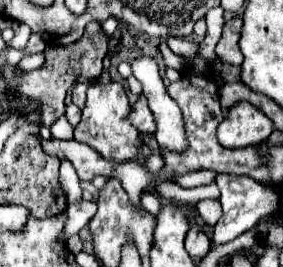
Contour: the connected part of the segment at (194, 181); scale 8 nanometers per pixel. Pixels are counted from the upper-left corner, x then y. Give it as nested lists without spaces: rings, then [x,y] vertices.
[[[200,170],[200,172],[190,172],[190,174],[176,176],[172,182],[176,182],[178,186],[184,186],[184,188],[194,188],[194,186],[202,186],[202,184],[212,184],[214,176],[216,176],[216,172]]]

